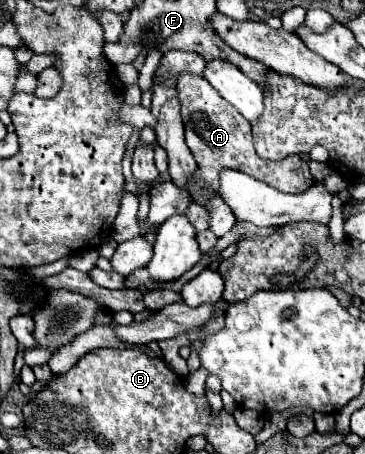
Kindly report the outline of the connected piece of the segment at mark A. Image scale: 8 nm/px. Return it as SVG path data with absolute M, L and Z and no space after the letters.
M180 74L180 80L176 86L178 86L180 104L182 104L186 144L198 164L198 172L200 172L198 182L200 182L200 186L204 186L204 190L190 192L194 202L200 204L200 202L204 202L204 198L212 198L212 194L218 196L220 180L216 178L216 174L224 168L240 170L244 174L250 174L256 180L270 184L272 188L276 188L280 192L290 192L290 194L304 192L314 184L308 164L302 162L298 154L292 154L280 162L270 162L270 160L260 158L254 150L250 122L236 108L232 108L202 76Z

